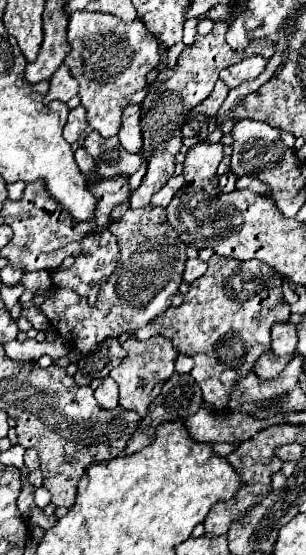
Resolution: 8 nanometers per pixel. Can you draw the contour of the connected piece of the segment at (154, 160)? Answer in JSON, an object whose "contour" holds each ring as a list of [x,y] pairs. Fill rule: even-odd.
{"contour":[[[219,23],[207,37],[197,37],[193,47],[185,47],[185,51],[181,53],[181,57],[177,61],[175,75],[171,79],[167,79],[165,83],[155,85],[151,89],[151,95],[147,95],[147,99],[143,101],[143,149],[141,149],[141,155],[145,155],[149,159],[149,169],[147,169],[147,175],[143,177],[141,185],[131,195],[131,201],[129,201],[131,209],[147,207],[151,203],[151,197],[175,175],[175,155],[179,153],[179,149],[183,145],[181,127],[187,119],[187,111],[191,111],[191,107],[199,105],[203,99],[209,97],[215,81],[219,79],[219,71],[233,63],[239,63],[245,57],[261,55],[265,59],[271,59],[271,55],[275,53],[275,47],[269,39],[255,41],[245,51],[233,51],[231,47],[227,47],[225,31],[227,31],[227,25]]]}

